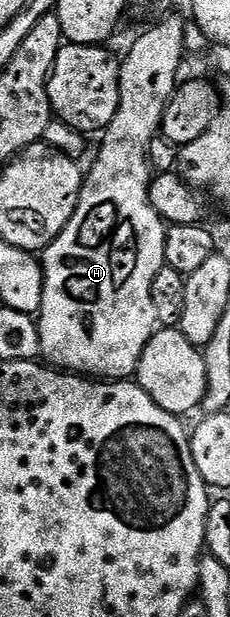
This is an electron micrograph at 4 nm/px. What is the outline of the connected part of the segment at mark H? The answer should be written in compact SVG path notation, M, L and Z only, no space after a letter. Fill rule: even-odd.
M166 17L163 21L152 26L147 33L142 33L134 41L134 46L123 56L120 61L120 103L112 123L101 134L102 146L98 149L98 162L85 174L82 182L82 194L78 200L76 211L72 215L70 222L60 231L60 235L41 254L40 264L42 275L46 286L42 296L42 308L40 316L37 318L38 330L40 331L40 343L42 344L41 356L45 358L51 366L62 371L69 371L75 375L85 375L90 379L105 379L107 382L130 379L137 374L138 361L142 358L142 352L148 342L154 338L156 330L159 328L156 319L156 307L152 307L152 279L156 279L156 271L160 271L166 264L164 255L164 239L168 228L167 222L152 207L150 202L150 182L152 180L152 166L150 160L150 144L154 137L159 136L166 120L166 108L170 102L171 95L180 84L178 68L182 65L182 56L187 56L188 50L185 43L185 27L187 22L178 17Z

